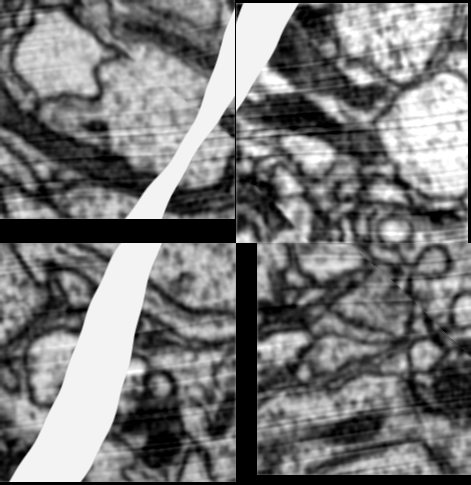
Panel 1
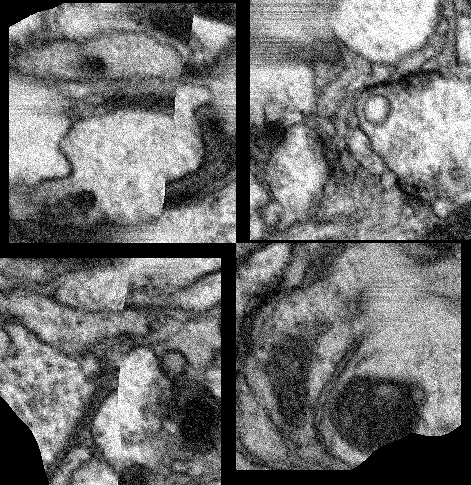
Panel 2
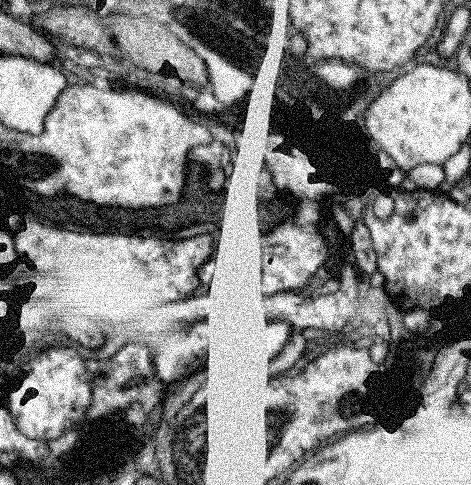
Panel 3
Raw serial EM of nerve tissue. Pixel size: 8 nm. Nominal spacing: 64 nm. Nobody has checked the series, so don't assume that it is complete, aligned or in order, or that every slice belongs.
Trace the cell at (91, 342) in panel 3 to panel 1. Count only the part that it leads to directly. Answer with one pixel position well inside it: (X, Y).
(80, 294)

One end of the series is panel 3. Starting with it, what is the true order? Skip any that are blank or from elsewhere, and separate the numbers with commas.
3, 2, 1

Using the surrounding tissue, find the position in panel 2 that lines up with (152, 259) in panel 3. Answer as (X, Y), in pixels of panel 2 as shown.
(199, 228)

